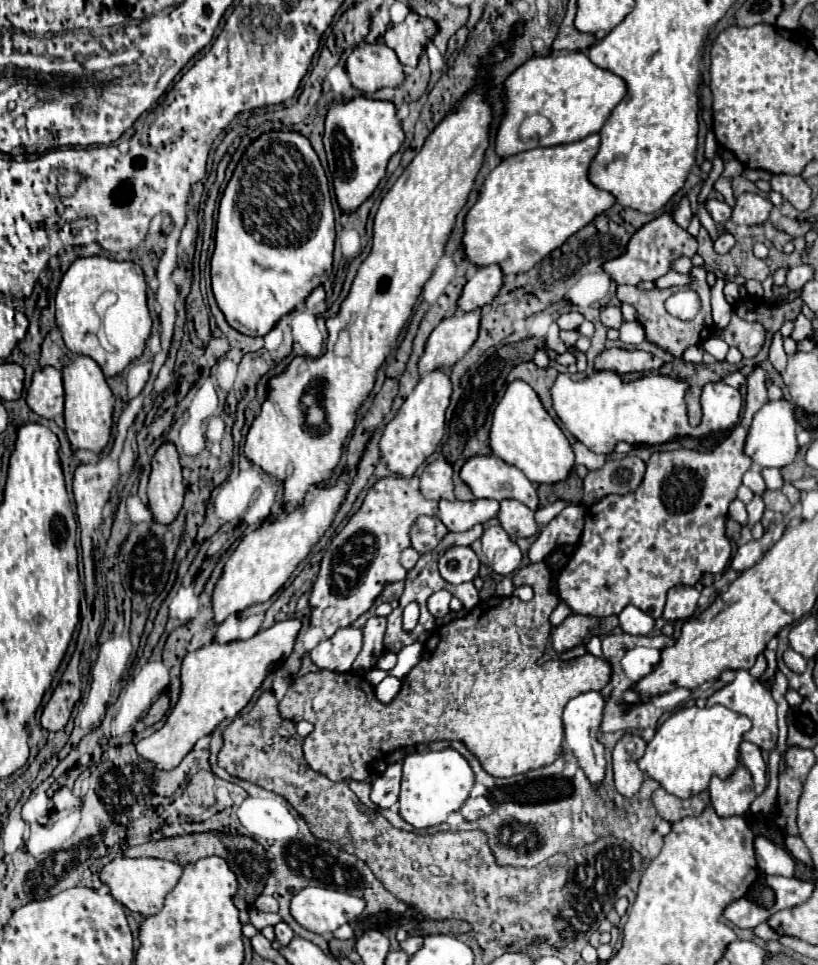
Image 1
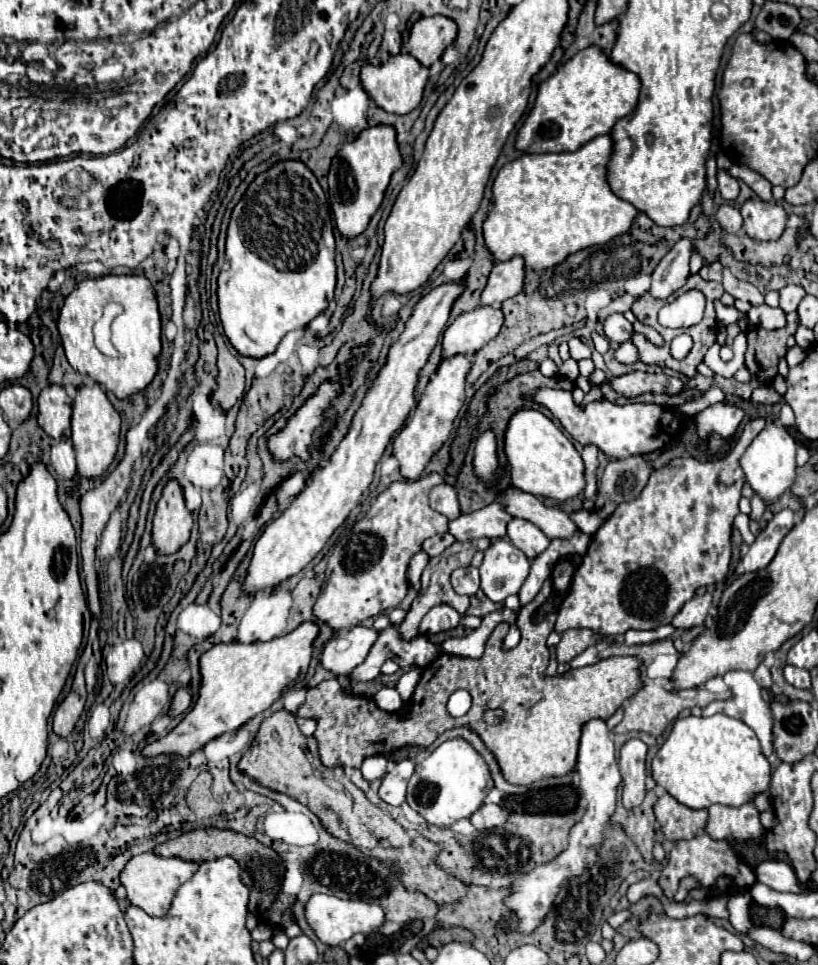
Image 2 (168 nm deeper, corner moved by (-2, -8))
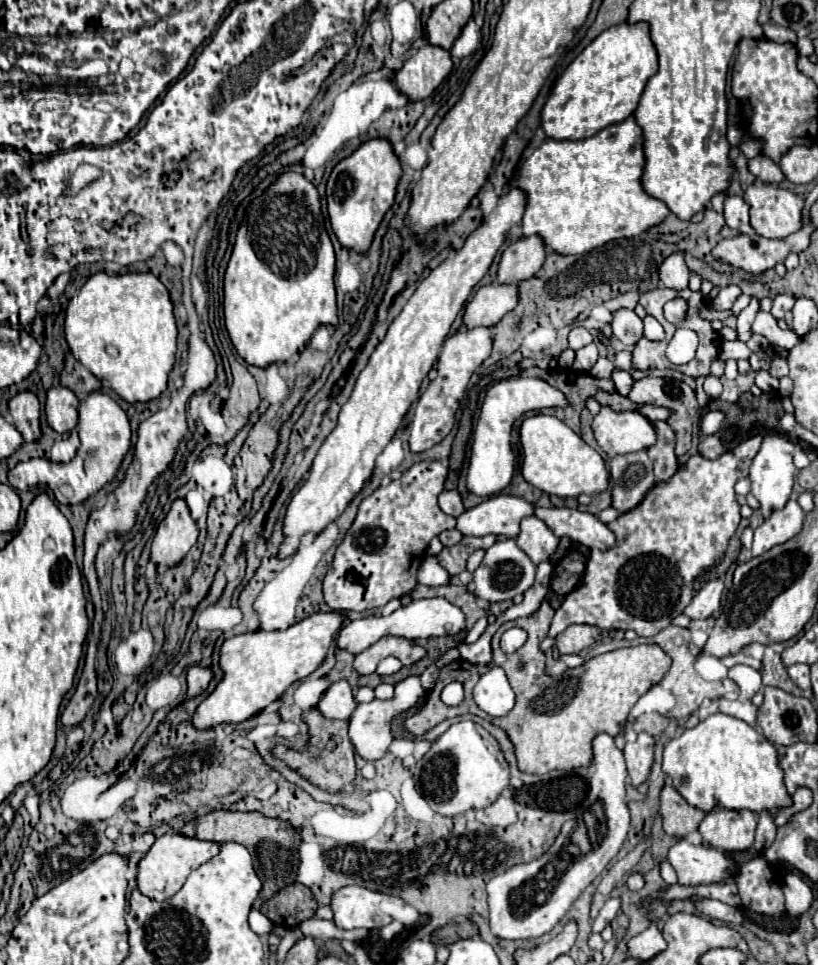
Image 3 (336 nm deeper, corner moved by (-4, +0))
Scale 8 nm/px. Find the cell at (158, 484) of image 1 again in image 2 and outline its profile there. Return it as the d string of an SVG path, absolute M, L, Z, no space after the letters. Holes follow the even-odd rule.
M176 478L168 480L154 512L152 542L158 552L174 554L188 542L192 528L192 514L186 508L182 488Z

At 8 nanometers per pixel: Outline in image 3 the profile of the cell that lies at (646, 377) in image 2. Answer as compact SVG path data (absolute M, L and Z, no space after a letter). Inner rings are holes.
M642 378L636 380L630 396L636 404L666 406L672 410L668 424L676 432L676 456L684 456L692 446L692 426L698 414L696 394L684 382L672 378Z

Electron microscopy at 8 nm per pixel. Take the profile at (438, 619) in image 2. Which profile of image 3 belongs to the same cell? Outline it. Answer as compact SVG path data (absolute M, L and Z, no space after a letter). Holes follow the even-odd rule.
M430 598L430 600L412 600L408 606L400 606L390 616L366 616L346 624L338 634L338 648L348 650L352 654L360 654L374 642L384 636L400 636L400 638L430 638L430 636L454 636L466 630L466 618L460 608L450 604L446 598Z

